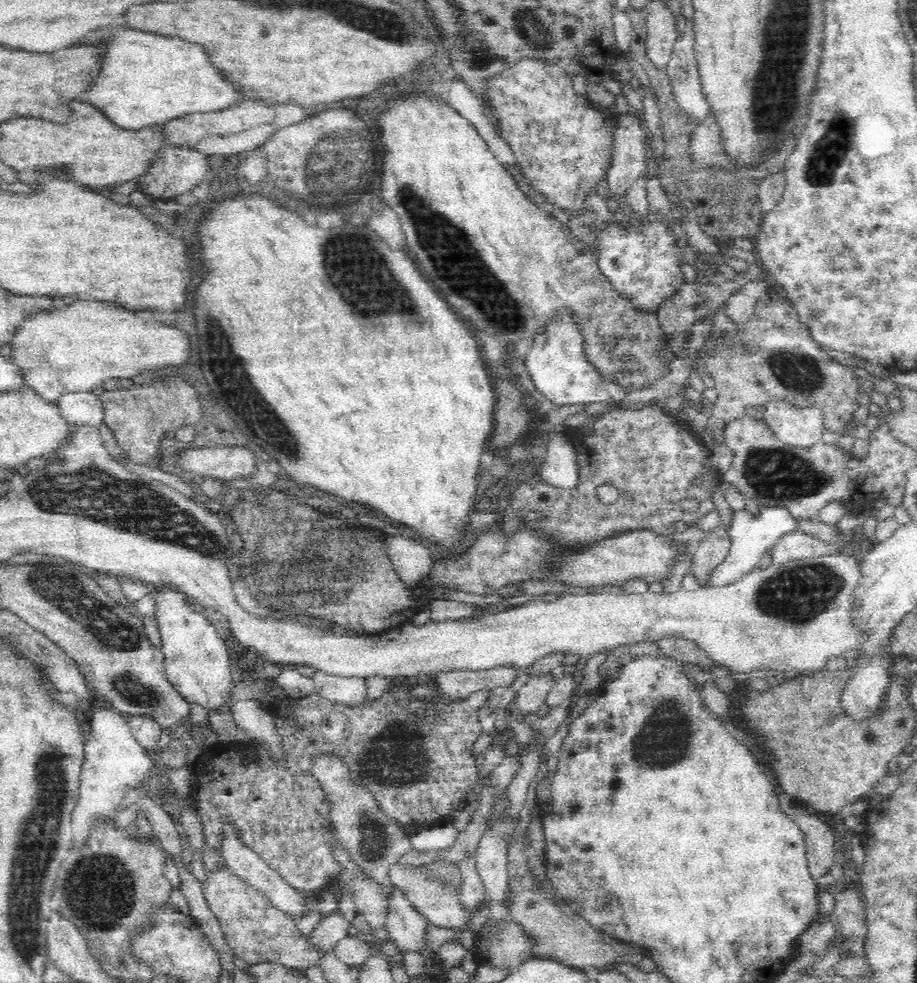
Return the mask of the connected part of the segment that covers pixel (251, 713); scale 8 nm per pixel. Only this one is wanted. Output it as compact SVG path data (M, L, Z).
M256 699L238 700L230 708L232 720L238 728L247 732L250 738L262 739L275 756L280 756L280 736L277 735L273 720L267 713L268 709L261 702Z

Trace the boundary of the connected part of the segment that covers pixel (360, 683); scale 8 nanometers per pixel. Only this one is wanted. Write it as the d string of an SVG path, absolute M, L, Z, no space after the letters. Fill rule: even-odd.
M314 671L311 679L315 691L325 699L357 705L367 696L365 679L362 677L344 677Z

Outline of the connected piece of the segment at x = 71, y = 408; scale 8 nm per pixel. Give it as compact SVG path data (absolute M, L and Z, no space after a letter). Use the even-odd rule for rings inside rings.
M98 391L69 392L60 395L54 403L70 426L92 425L99 428L104 424L104 413Z

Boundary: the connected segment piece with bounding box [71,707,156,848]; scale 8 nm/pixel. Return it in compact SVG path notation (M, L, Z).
M108 707L90 712L87 718L85 760L81 768L79 797L72 814L71 846L76 848L83 844L90 825L98 817L110 818L120 829L127 829L131 818L128 813L122 812L118 805L128 790L143 786L149 781L149 770L156 764L156 759L136 742L127 725L126 715Z

